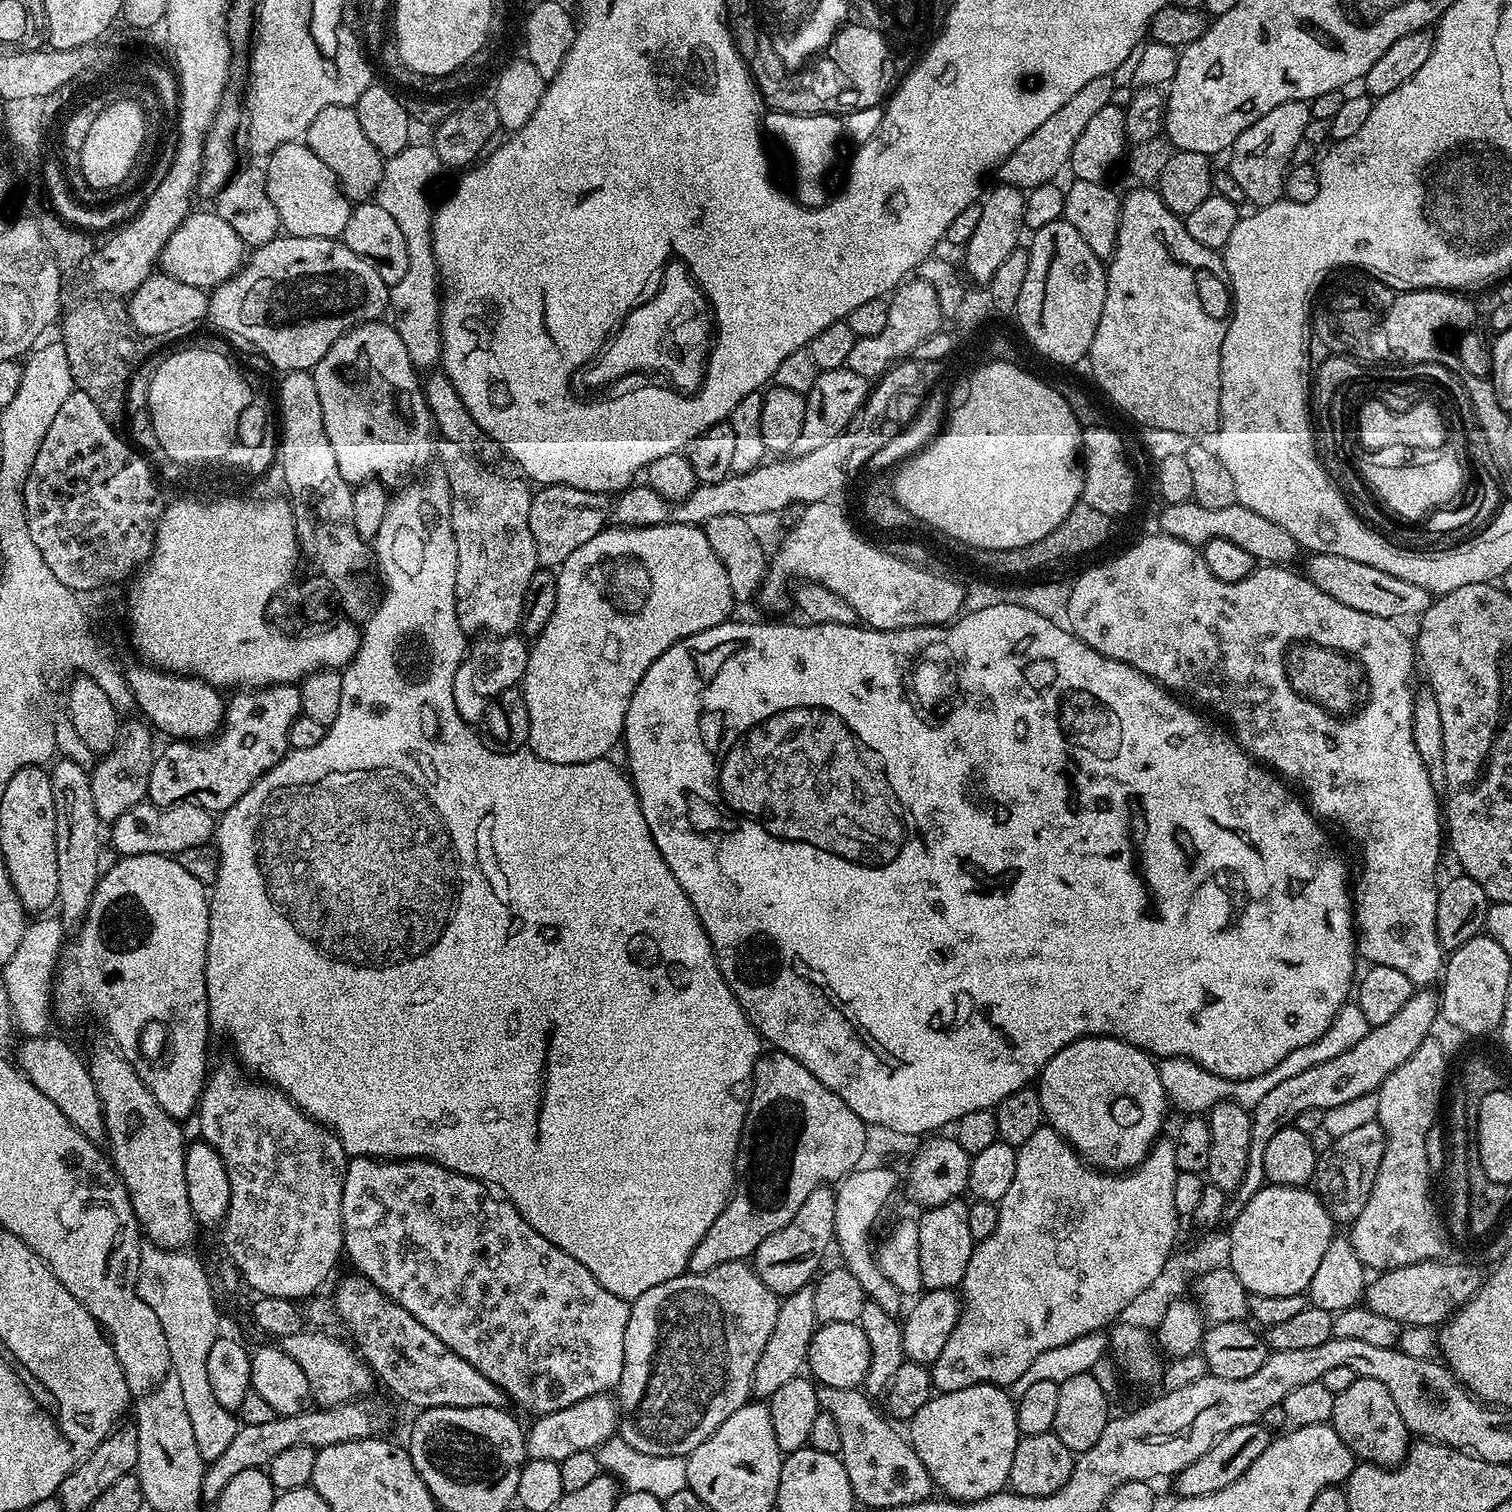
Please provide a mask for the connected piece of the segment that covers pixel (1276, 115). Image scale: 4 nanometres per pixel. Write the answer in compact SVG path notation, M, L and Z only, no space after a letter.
M1309 101L1282 102L1282 106L1274 106L1270 114L1262 114L1258 122L1246 126L1246 130L1238 134L1226 156L1226 170L1236 179L1238 186L1242 186L1242 194L1250 204L1252 202L1255 207L1264 207L1283 197L1284 183L1292 164L1291 154L1294 153L1294 146L1304 139L1306 122L1311 120Z

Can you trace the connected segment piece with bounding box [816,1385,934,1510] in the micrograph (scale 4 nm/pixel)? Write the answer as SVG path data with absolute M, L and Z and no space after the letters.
M823 1385L817 1387L816 1397L821 1409L832 1415L837 1423L838 1434L842 1434L839 1457L844 1464L846 1478L850 1478L852 1495L857 1505L891 1510L894 1506L917 1504L933 1495L934 1485L926 1466L922 1466L922 1458L914 1454L912 1445L901 1433L899 1436L891 1428L893 1425L885 1419L879 1407L876 1409L872 1405L875 1403L867 1392L860 1388Z

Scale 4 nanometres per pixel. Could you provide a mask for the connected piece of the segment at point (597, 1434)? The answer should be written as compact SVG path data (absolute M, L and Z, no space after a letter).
M611 1395L591 1396L566 1410L554 1410L545 1416L533 1419L532 1429L526 1432L526 1456L528 1460L561 1461L570 1454L590 1452L606 1443L618 1432L618 1404Z

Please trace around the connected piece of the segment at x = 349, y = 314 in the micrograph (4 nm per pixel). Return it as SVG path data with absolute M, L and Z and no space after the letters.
M281 234L261 248L251 249L250 255L238 271L217 288L208 298L207 319L224 332L241 336L253 344L280 374L309 371L338 342L344 332L357 324L376 322L390 308L390 286L374 271L370 262L362 262L354 250L346 247L340 238L302 238Z

